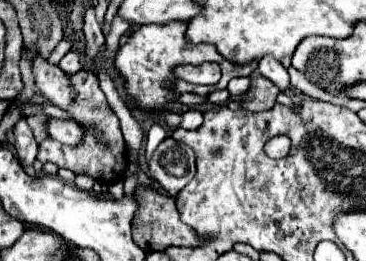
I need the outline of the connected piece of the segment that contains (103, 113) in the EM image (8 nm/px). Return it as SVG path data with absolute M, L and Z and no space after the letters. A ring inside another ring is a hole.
M82 69L74 75L70 75L68 79L74 87L74 101L70 103L68 113L74 117L74 121L80 127L84 127L86 135L84 135L82 143L76 145L76 147L62 145L62 143L54 141L52 137L46 137L38 147L38 159L42 163L52 161L58 167L66 167L74 173L90 173L92 177L96 177L98 181L104 181L104 183L110 183L110 181L116 181L116 179L124 177L126 165L128 165L126 143L124 143L124 137L122 137L122 131L120 131L120 121L114 115L114 111L110 109L102 89L98 87L98 77L94 73L88 73L88 71ZM86 127L92 127L92 131L88 131ZM96 131L100 131L100 139L96 137Z

